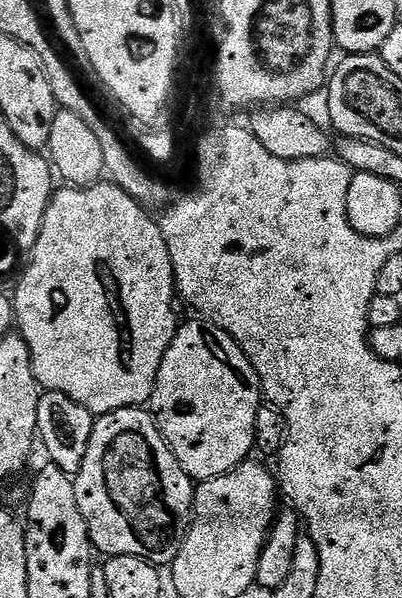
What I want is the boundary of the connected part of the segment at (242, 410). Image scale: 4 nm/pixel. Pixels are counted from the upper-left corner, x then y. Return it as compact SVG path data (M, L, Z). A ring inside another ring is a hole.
M194 317L187 324L180 326L176 330L173 341L169 345L169 349L165 353L165 357L161 361L161 369L157 373L157 381L155 388L149 400L150 410L155 416L155 424L159 427L159 431L165 437L165 441L171 447L172 453L177 457L177 461L185 469L185 473L191 476L192 480L202 481L212 479L213 477L221 477L225 473L229 473L234 467L240 467L241 464L248 462L250 451L256 450L255 446L255 426L257 425L257 413L263 399L263 389L255 372L255 366L247 360L247 354L239 348L237 341L233 341L233 337L229 337L229 333L225 333L225 329L221 329L215 323L208 323L202 317Z

